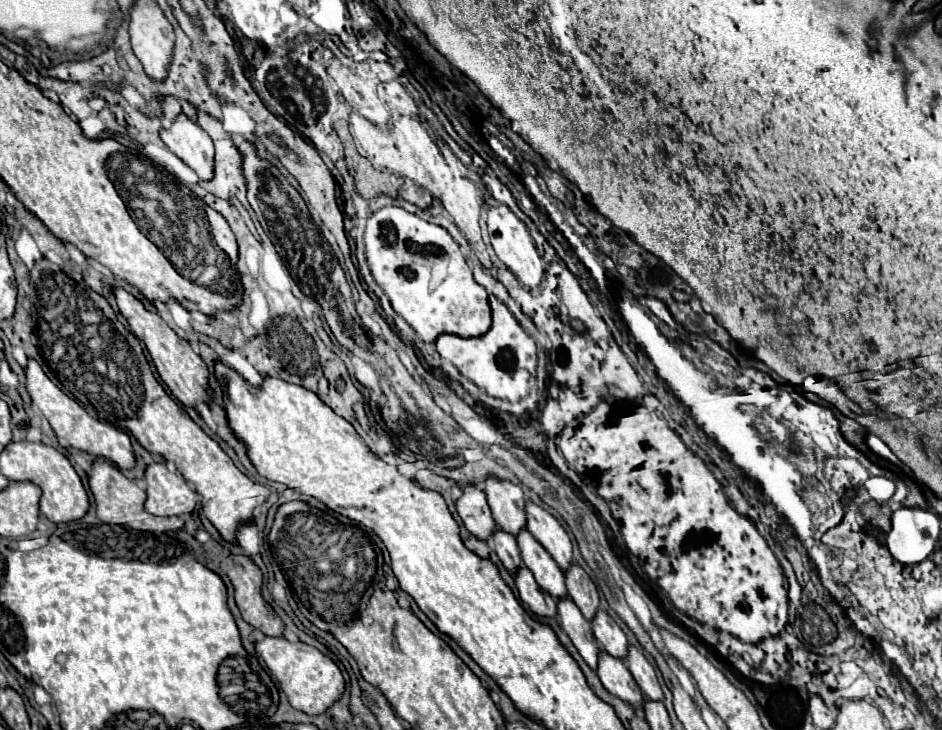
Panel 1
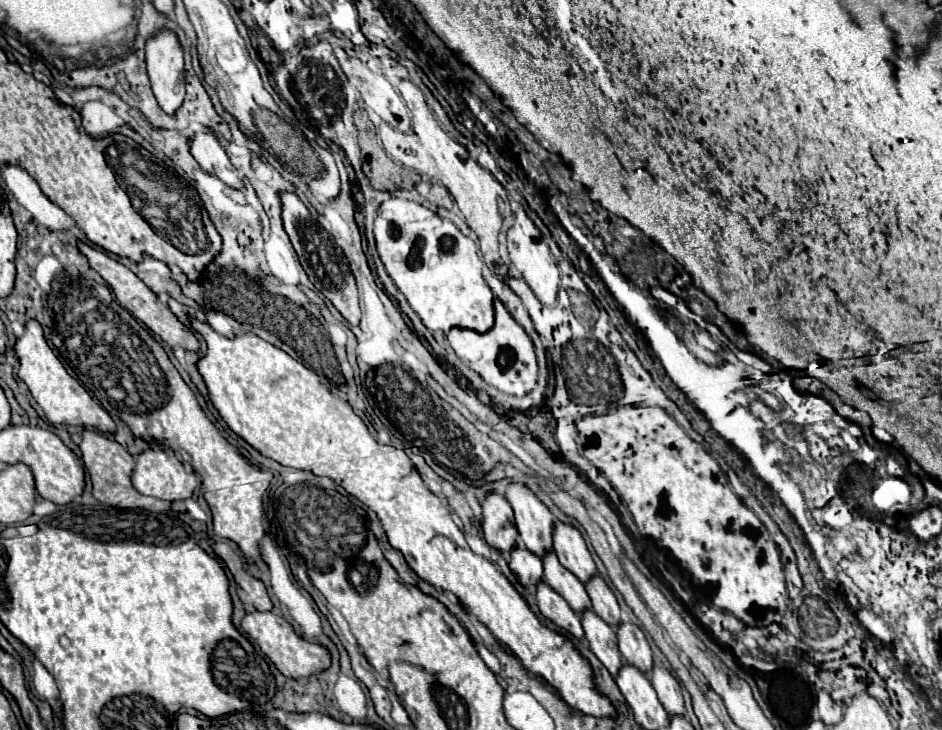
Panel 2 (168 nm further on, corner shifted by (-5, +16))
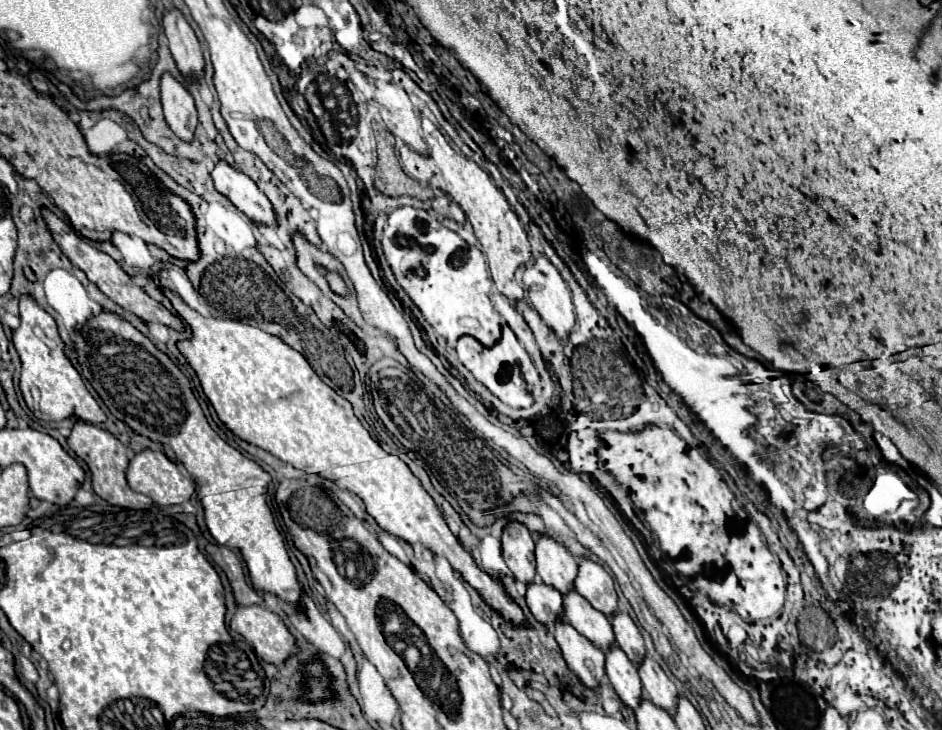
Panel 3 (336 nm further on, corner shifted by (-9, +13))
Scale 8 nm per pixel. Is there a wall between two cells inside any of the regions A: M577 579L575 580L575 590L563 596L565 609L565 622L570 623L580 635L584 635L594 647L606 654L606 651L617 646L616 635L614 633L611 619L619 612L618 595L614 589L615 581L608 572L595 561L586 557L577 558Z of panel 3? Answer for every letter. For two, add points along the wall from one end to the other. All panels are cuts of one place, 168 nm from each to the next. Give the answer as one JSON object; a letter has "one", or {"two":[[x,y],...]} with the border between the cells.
{"A":{"two":[[574,590],[592,605],[610,620]]}}

